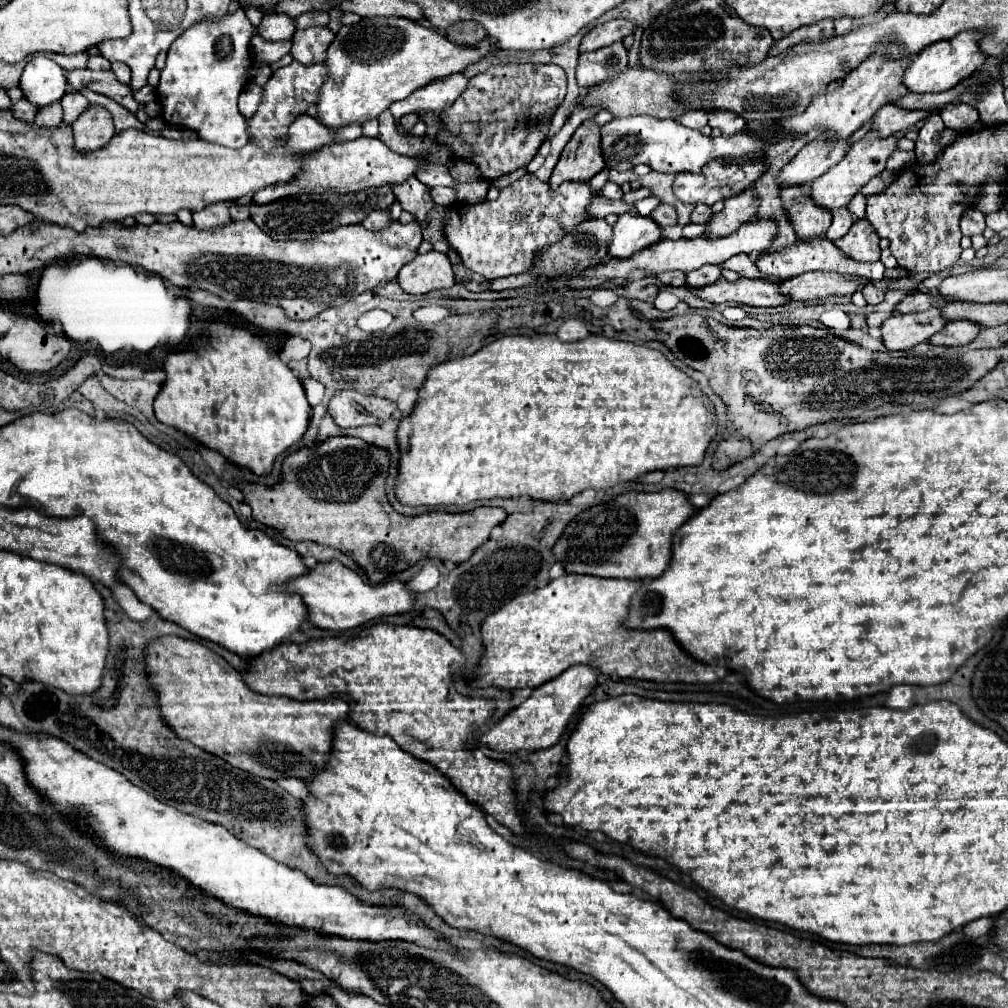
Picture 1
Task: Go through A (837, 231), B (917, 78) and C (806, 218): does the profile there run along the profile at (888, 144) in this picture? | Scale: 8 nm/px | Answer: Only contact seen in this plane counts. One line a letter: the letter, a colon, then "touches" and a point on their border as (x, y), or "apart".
A: touches (839, 207)
B: apart
C: touches (814, 202)

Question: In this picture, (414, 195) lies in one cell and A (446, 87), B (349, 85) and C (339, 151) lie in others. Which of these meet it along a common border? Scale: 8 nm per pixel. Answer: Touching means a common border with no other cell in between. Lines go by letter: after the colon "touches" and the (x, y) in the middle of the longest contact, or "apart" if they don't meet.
A: apart
B: apart
C: touches (404, 181)

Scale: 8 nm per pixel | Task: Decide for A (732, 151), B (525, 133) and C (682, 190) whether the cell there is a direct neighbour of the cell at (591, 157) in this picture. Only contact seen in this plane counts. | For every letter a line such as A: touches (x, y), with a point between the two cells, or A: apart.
A: touches (601, 147)
B: apart
C: apart

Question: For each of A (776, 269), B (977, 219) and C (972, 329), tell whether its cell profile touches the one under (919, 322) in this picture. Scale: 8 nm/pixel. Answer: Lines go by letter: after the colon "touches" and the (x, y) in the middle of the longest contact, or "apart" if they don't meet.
A: apart
B: apart
C: touches (937, 331)

